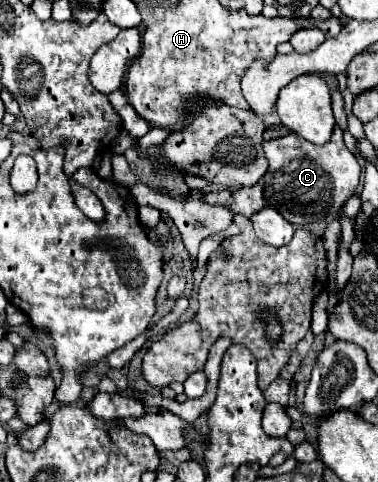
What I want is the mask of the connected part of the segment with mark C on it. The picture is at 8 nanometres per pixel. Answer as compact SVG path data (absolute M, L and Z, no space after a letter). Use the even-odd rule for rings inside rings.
M339 126L335 128L331 142L323 146L311 144L297 134L287 134L283 138L263 142L263 152L269 162L269 170L261 178L265 202L281 212L291 224L309 224L325 218L329 210L335 214L359 186L361 168L345 146Z

